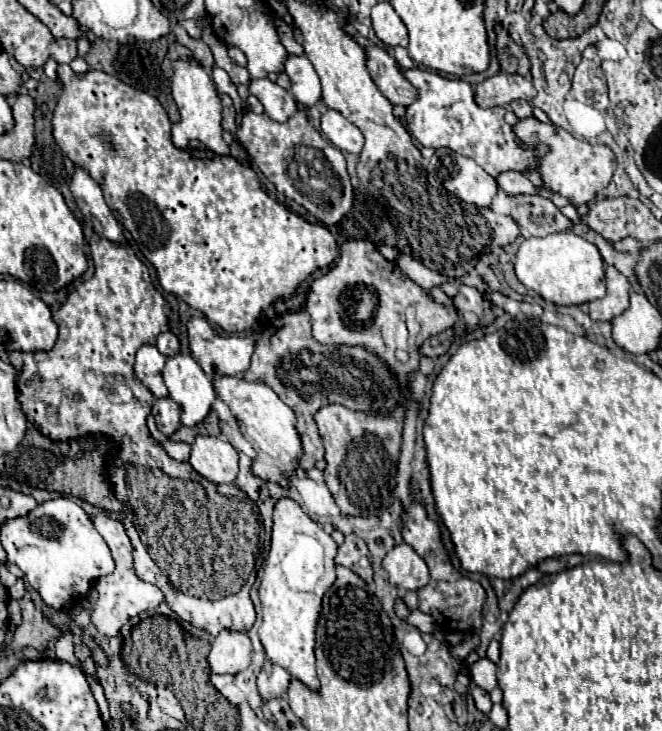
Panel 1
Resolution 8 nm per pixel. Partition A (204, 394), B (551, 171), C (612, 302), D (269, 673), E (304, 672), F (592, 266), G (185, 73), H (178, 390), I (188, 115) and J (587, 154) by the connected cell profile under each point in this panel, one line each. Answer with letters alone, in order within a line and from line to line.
A H
B J
C
D
E
F
G I

